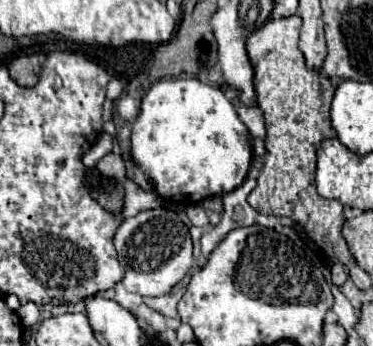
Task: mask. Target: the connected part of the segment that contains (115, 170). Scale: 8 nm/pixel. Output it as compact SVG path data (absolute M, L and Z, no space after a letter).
M107 153L103 159L99 159L97 161L97 169L105 177L111 177L111 179L117 179L117 181L121 181L125 177L123 159L121 159L121 155L115 155L115 153Z

